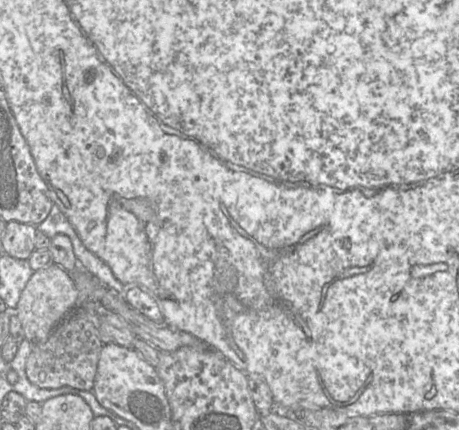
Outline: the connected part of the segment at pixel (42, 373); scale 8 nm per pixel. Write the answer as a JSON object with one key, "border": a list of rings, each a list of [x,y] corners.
{"border":[[[77,305],[67,313],[46,341],[33,344],[26,360],[26,375],[39,388],[57,389],[68,386],[90,391],[93,389],[102,346],[89,314],[83,306]]]}

